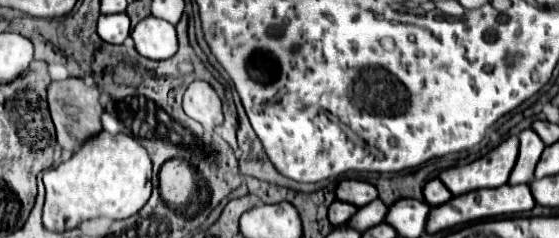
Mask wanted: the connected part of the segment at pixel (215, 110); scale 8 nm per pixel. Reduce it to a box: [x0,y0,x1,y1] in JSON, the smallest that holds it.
[183,80,223,128]

